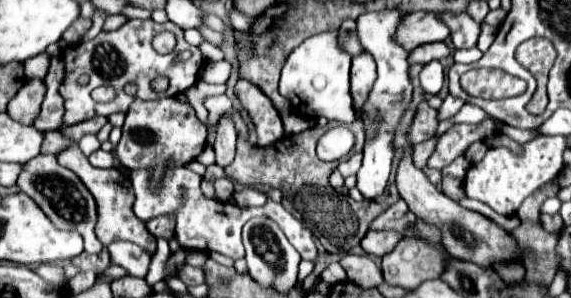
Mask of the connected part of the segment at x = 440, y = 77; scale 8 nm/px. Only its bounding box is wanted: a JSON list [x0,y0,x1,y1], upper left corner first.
[419,62,445,94]

